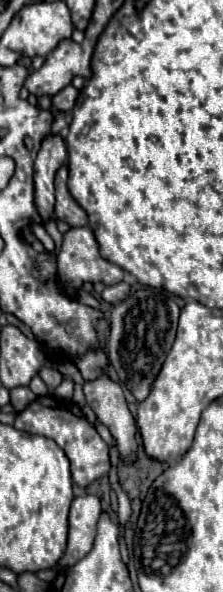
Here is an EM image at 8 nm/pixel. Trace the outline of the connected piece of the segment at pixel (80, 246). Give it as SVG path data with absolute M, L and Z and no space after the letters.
M89 226L69 228L63 234L63 246L57 258L59 274L65 282L77 288L83 282L117 284L123 280L123 270L99 254L99 244Z

